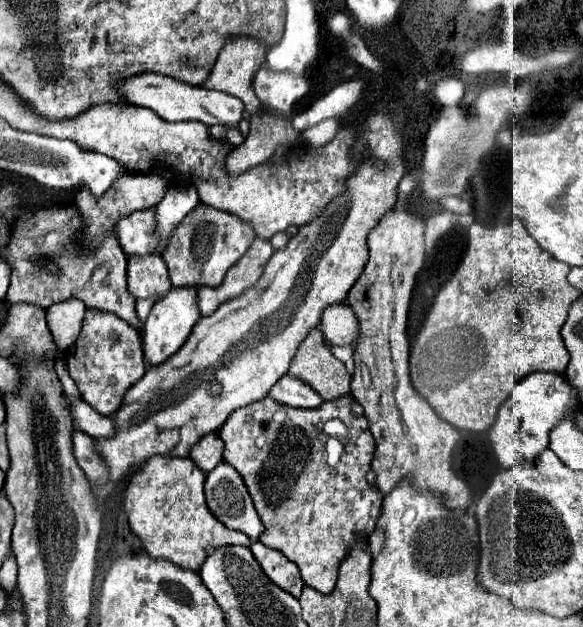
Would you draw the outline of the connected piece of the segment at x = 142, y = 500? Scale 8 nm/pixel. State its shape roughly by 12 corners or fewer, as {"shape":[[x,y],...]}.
{"shape":[[224,441],[190,457],[152,457],[126,489],[142,547],[198,571],[204,547],[252,539],[224,527],[204,479]]}

